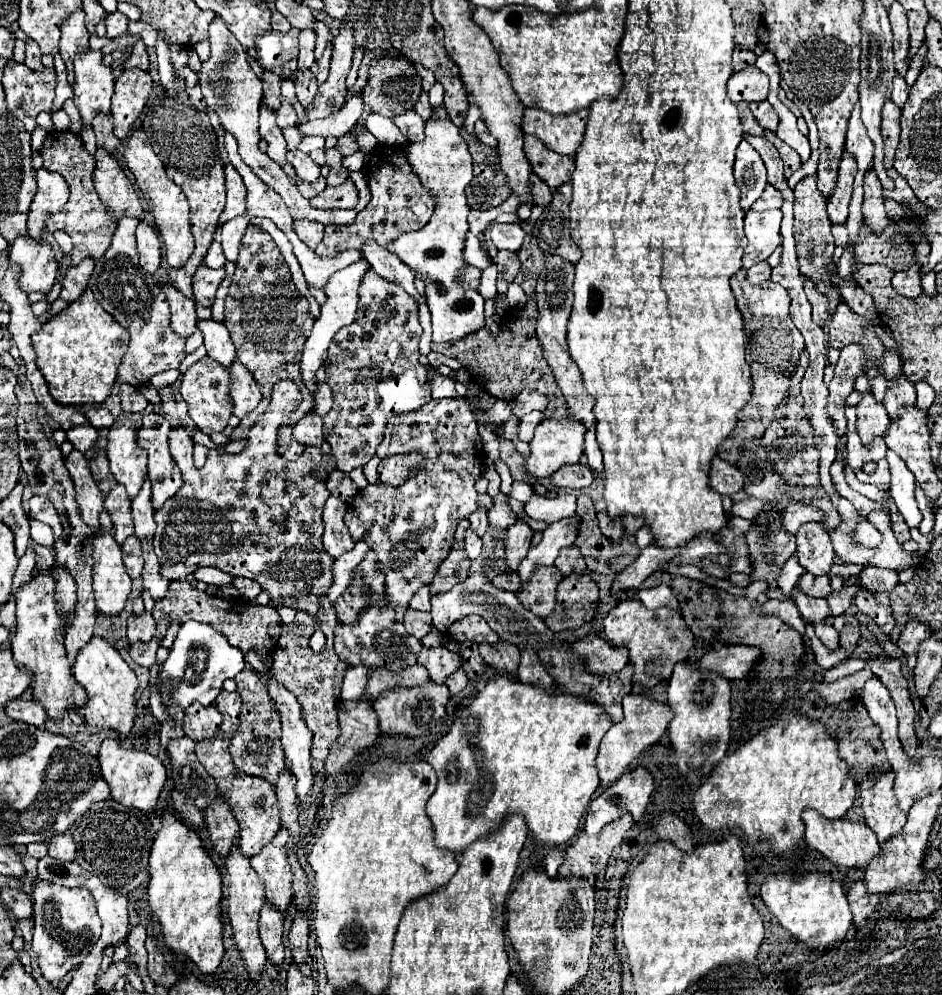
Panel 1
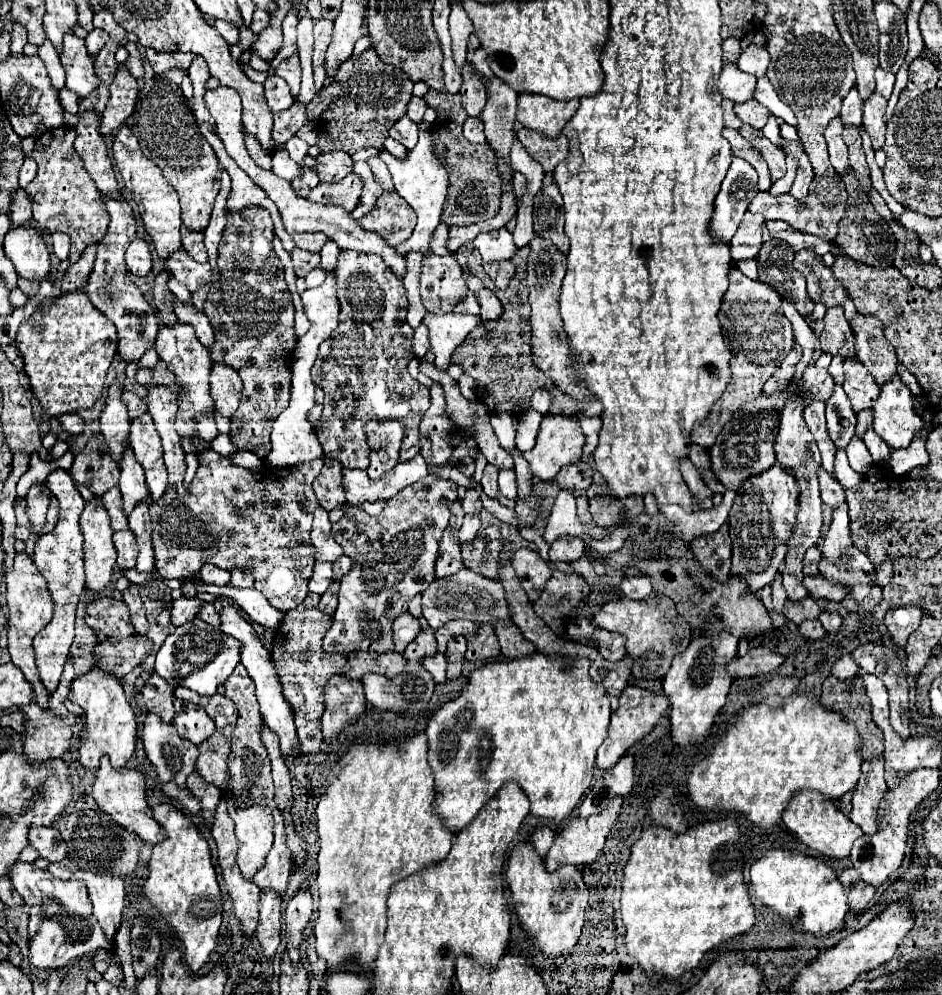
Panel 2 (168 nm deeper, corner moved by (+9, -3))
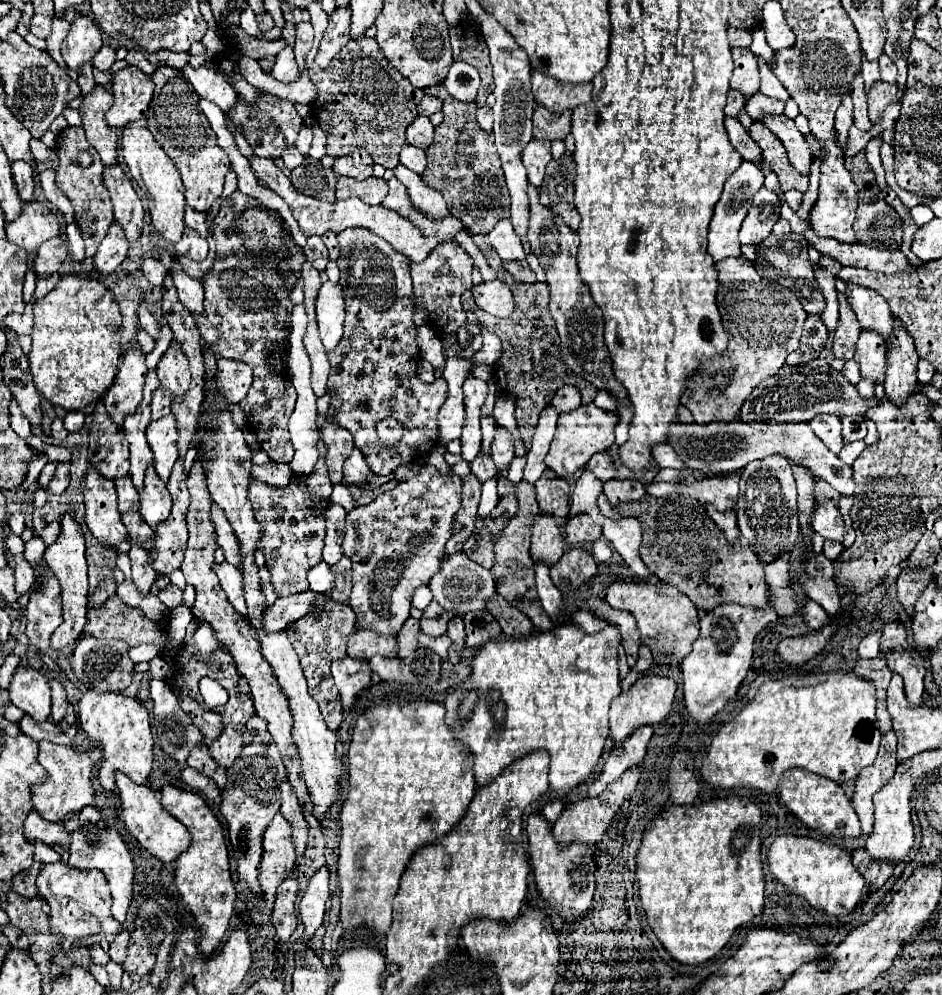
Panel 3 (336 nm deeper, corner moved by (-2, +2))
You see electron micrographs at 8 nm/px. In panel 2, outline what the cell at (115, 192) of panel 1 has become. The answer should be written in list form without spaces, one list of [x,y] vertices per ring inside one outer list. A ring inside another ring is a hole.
[[[95,111],[81,113],[79,123],[75,125],[77,131],[75,151],[81,157],[91,179],[95,181],[97,189],[109,197],[119,195],[119,183],[115,179],[111,161],[107,157],[107,145],[97,127],[99,127],[99,117],[95,115]]]

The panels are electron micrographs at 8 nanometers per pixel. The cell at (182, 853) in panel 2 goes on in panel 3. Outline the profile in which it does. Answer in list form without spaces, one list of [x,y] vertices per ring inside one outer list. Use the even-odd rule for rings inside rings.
[[[174,786],[162,788],[162,808],[178,818],[190,832],[192,842],[184,854],[180,854],[174,870],[174,884],[184,900],[184,906],[194,914],[200,926],[200,950],[210,956],[216,946],[222,942],[232,910],[236,900],[236,890],[230,878],[230,864],[228,864],[228,850],[224,844],[224,832],[218,818],[210,812],[204,800],[198,794],[188,794]]]

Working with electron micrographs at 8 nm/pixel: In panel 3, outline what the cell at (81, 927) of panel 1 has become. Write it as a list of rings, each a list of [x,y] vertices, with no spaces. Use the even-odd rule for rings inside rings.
[[[64,862],[56,864],[44,864],[38,878],[36,878],[38,894],[48,902],[50,914],[50,932],[58,940],[78,940],[94,934],[104,934],[108,938],[118,936],[124,928],[120,922],[116,922],[110,914],[110,890],[108,880],[100,870],[76,870],[66,866]]]

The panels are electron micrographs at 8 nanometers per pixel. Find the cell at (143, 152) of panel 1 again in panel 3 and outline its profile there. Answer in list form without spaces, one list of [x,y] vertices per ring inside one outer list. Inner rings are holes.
[[[144,118],[124,126],[124,132],[122,132],[122,154],[124,154],[124,160],[128,164],[132,180],[140,186],[140,190],[148,198],[148,210],[150,210],[154,228],[170,244],[180,242],[180,238],[184,234],[184,228],[186,228],[186,224],[184,224],[184,206],[186,206],[184,186],[180,182],[178,170],[172,166],[172,160],[164,154],[160,144],[154,142],[154,136],[146,128],[146,120]]]

